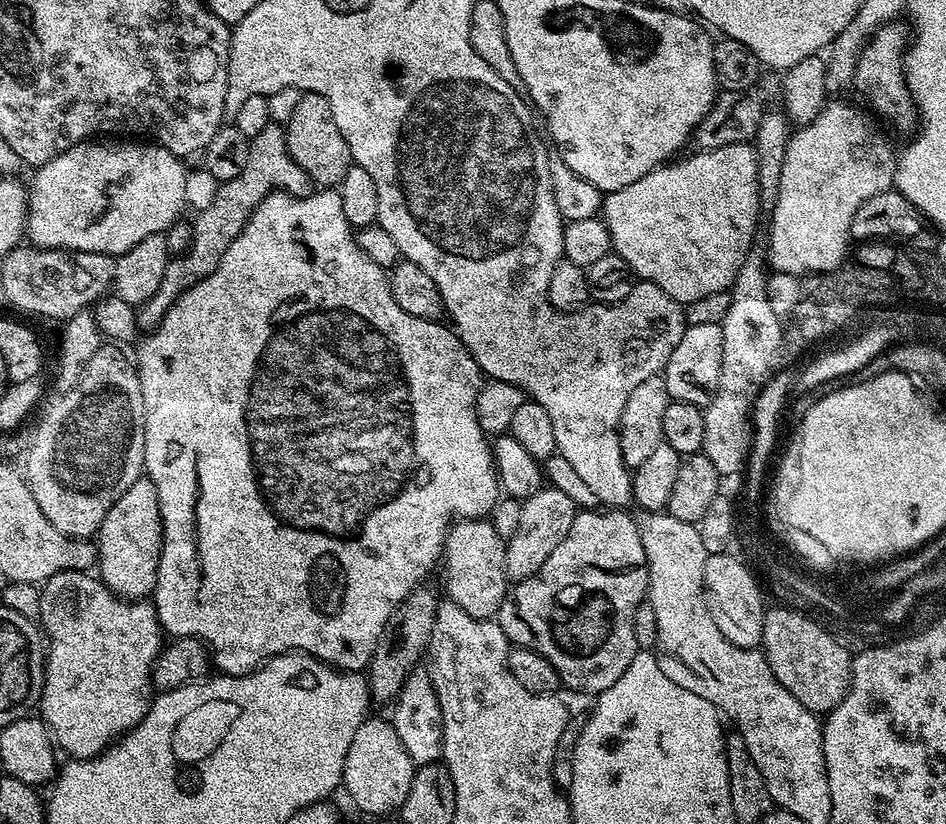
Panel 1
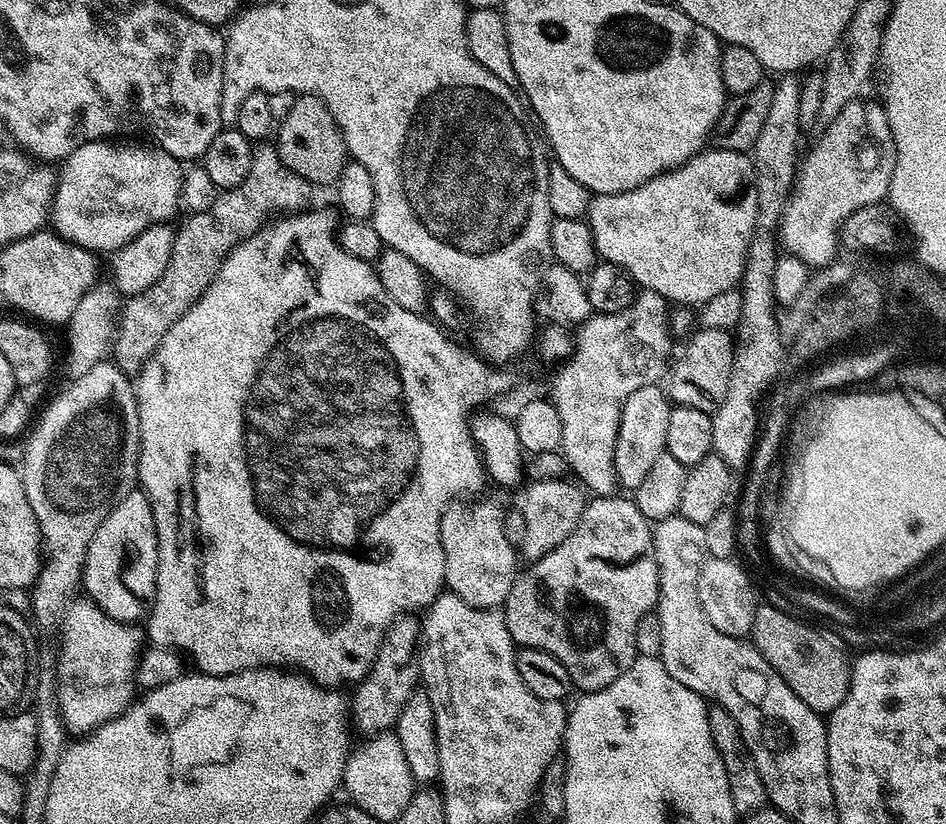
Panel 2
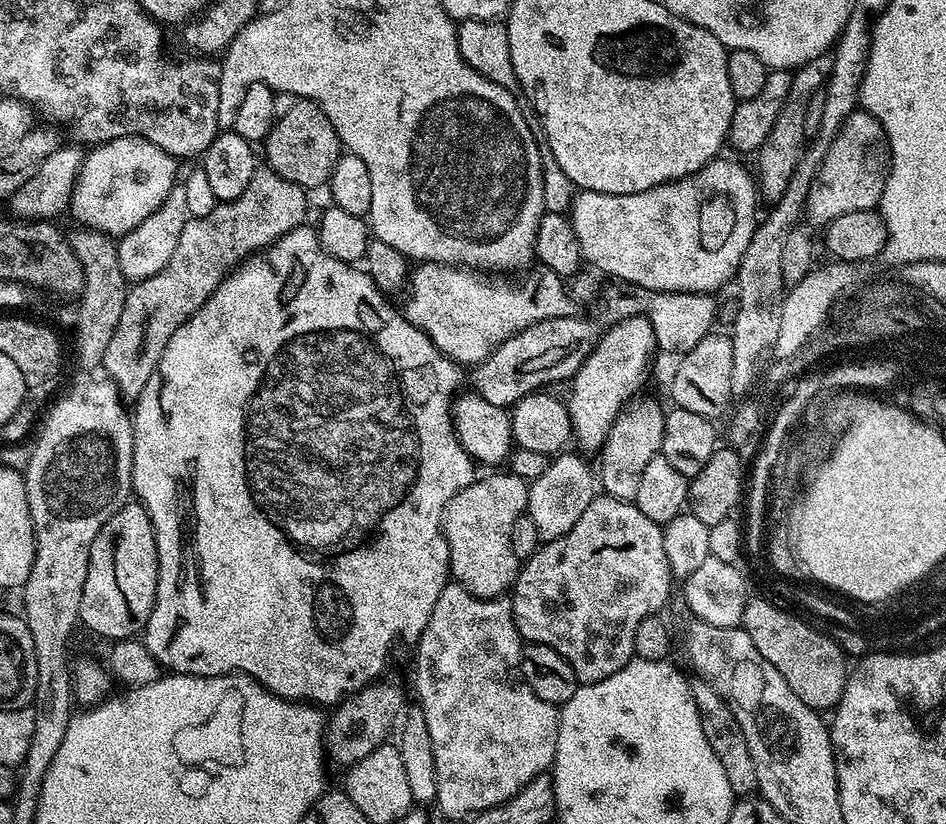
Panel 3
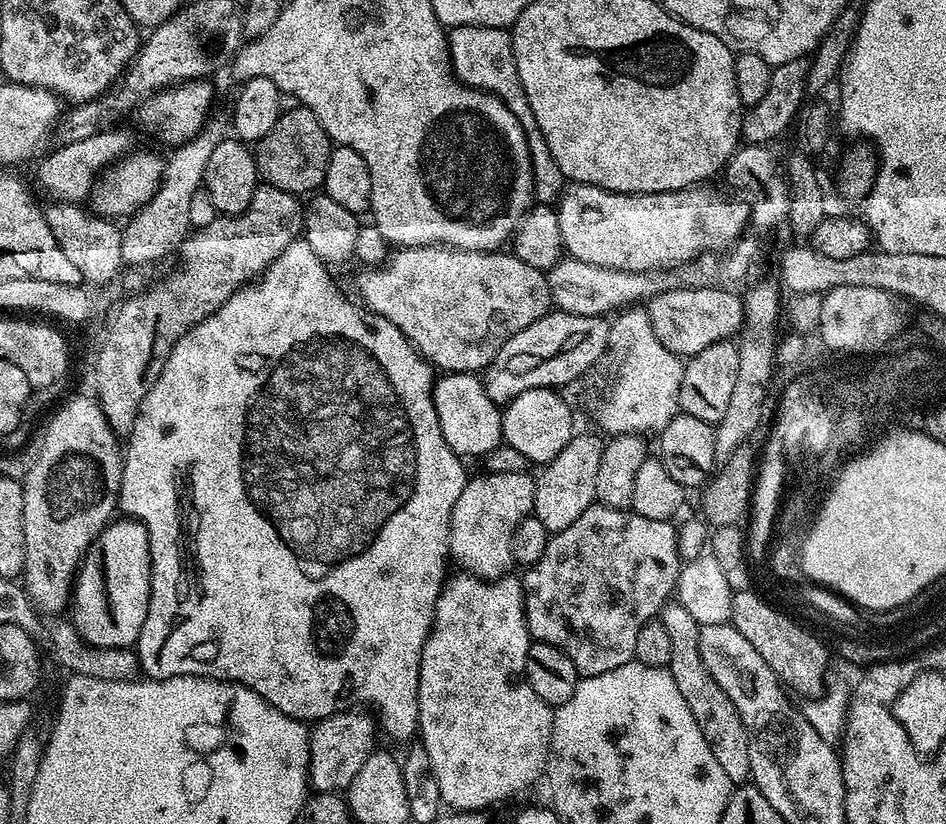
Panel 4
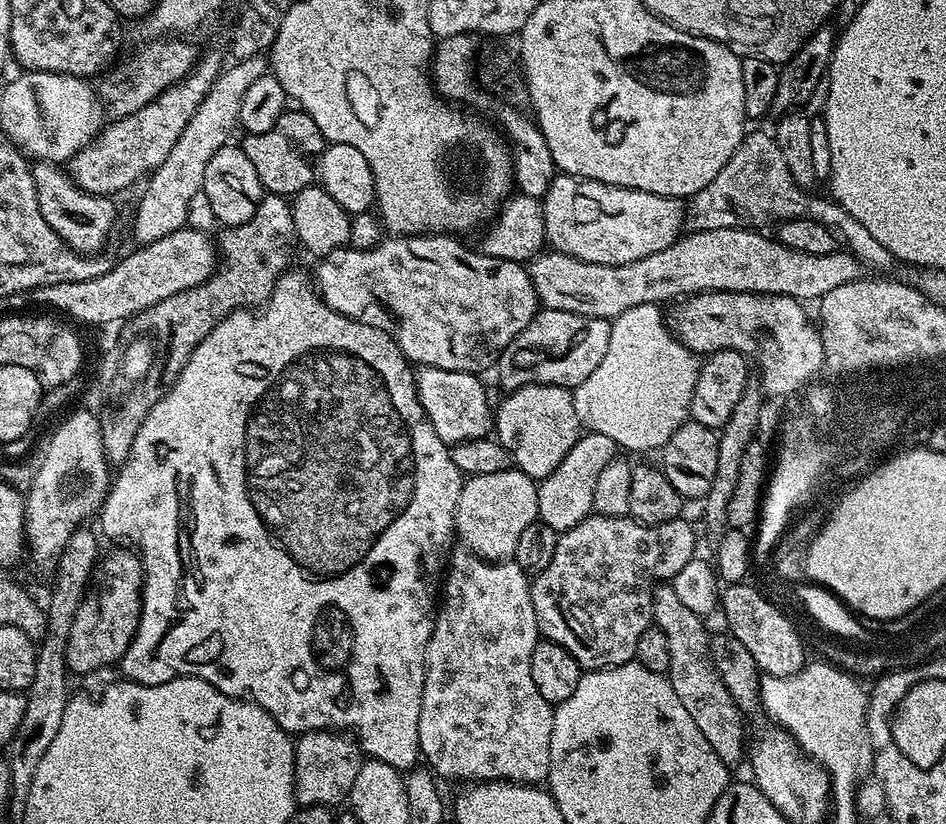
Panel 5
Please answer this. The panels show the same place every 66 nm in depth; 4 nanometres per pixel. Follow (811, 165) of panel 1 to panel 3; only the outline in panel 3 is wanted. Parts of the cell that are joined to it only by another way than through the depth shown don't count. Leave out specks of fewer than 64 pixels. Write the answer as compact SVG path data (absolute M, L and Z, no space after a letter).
M853 111L834 138L824 164L809 192L806 216L813 225L828 225L831 220L854 210L875 209L886 186L892 155L882 126L869 112Z

